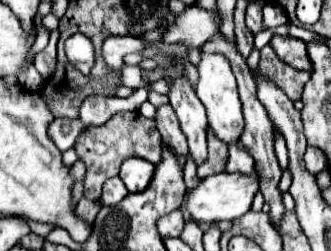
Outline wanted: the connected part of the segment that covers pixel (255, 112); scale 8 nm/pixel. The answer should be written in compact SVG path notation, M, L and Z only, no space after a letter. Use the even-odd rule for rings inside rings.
M217 32L209 42L205 42L201 46L203 50L207 52L221 52L229 58L231 62L231 68L233 68L233 74L237 78L237 88L239 88L239 98L241 98L241 104L243 104L243 118L245 118L245 130L241 134L241 144L245 146L245 150L253 156L255 160L255 168L257 168L257 174L259 174L259 188L265 196L265 202L269 204L269 218L271 218L271 224L277 228L281 224L281 218L285 214L285 208L283 208L283 194L279 190L279 178L281 178L281 168L279 168L279 162L277 162L277 156L275 156L275 150L273 150L273 140L275 140L275 134L273 134L273 122L269 120L267 116L267 110L263 108L263 104L259 102L257 98L257 88L255 88L255 80L251 76L251 70L247 66L247 62L241 58L241 54L221 36L221 32Z

